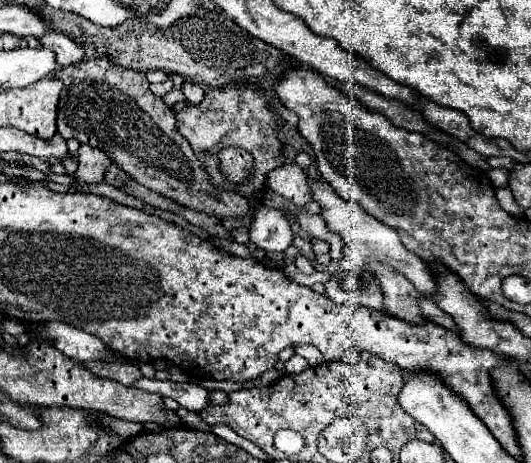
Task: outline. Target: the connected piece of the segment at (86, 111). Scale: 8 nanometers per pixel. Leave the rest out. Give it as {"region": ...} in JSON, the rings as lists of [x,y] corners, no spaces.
{"region":[[[86,58],[74,66],[60,68],[56,72],[56,78],[64,82],[58,104],[58,134],[64,140],[76,138],[80,144],[94,146],[106,152],[106,156],[114,164],[118,164],[126,174],[130,174],[138,184],[160,192],[162,196],[172,198],[178,204],[184,204],[186,208],[206,212],[212,216],[242,216],[248,212],[248,200],[238,192],[214,190],[214,184],[210,184],[210,174],[206,174],[202,162],[198,162],[198,158],[194,156],[190,142],[186,142],[186,138],[178,134],[176,118],[170,106],[166,106],[162,98],[150,92],[148,82],[144,80],[144,72],[122,68],[110,58]]]}

